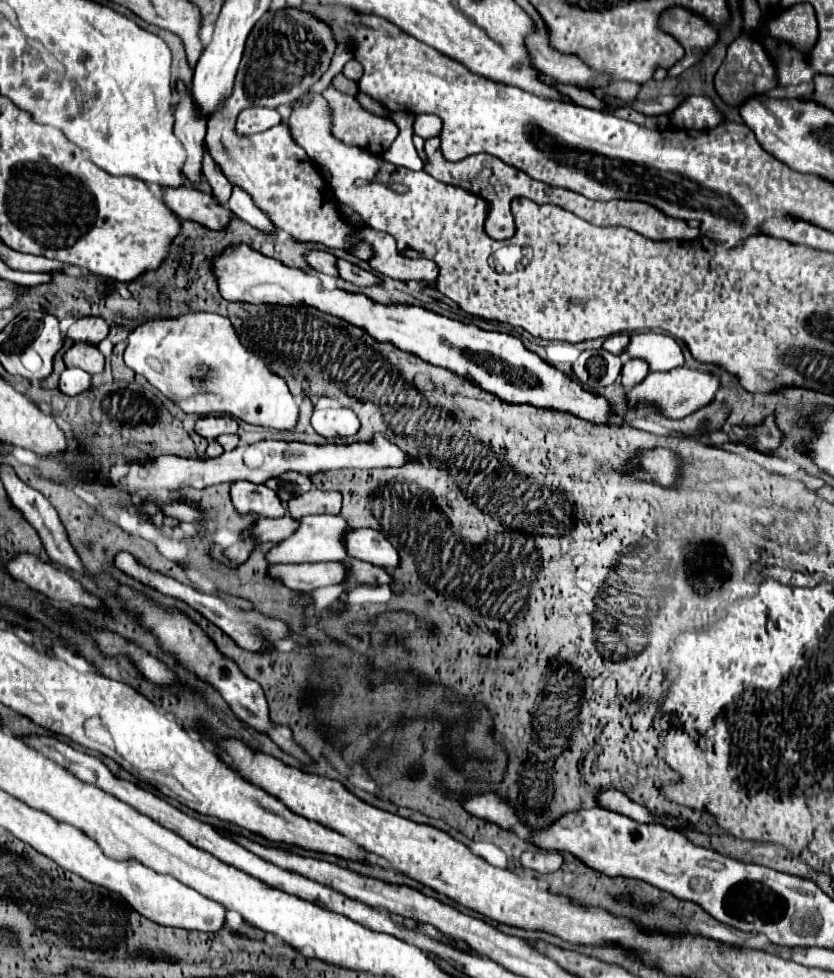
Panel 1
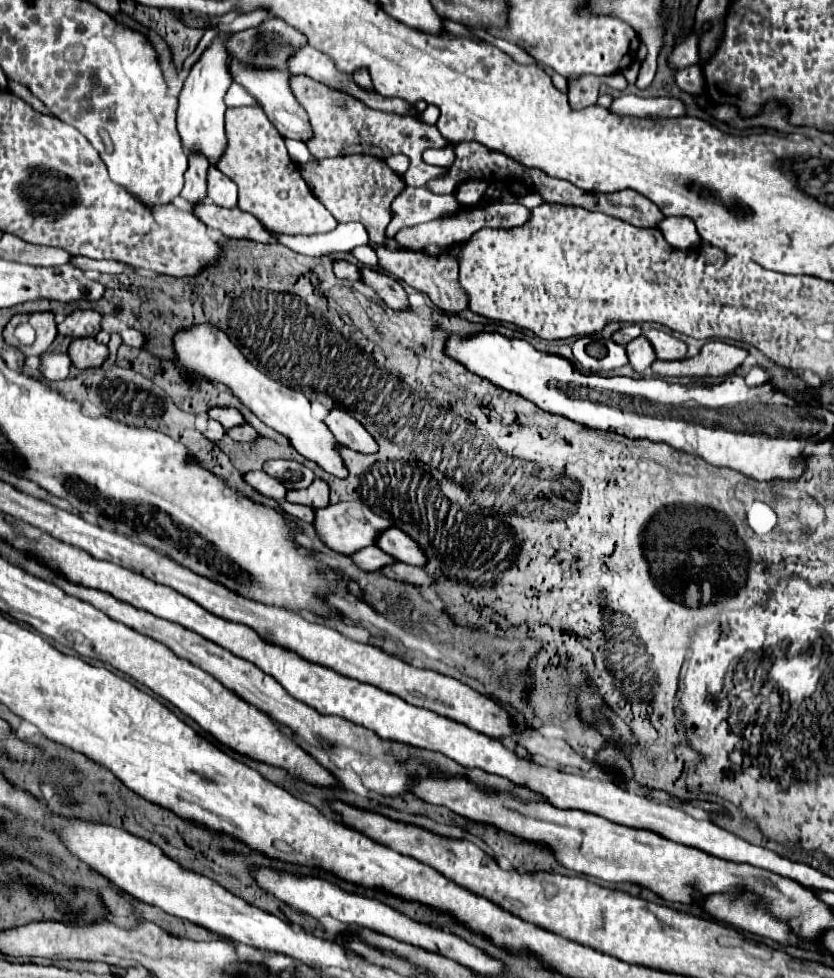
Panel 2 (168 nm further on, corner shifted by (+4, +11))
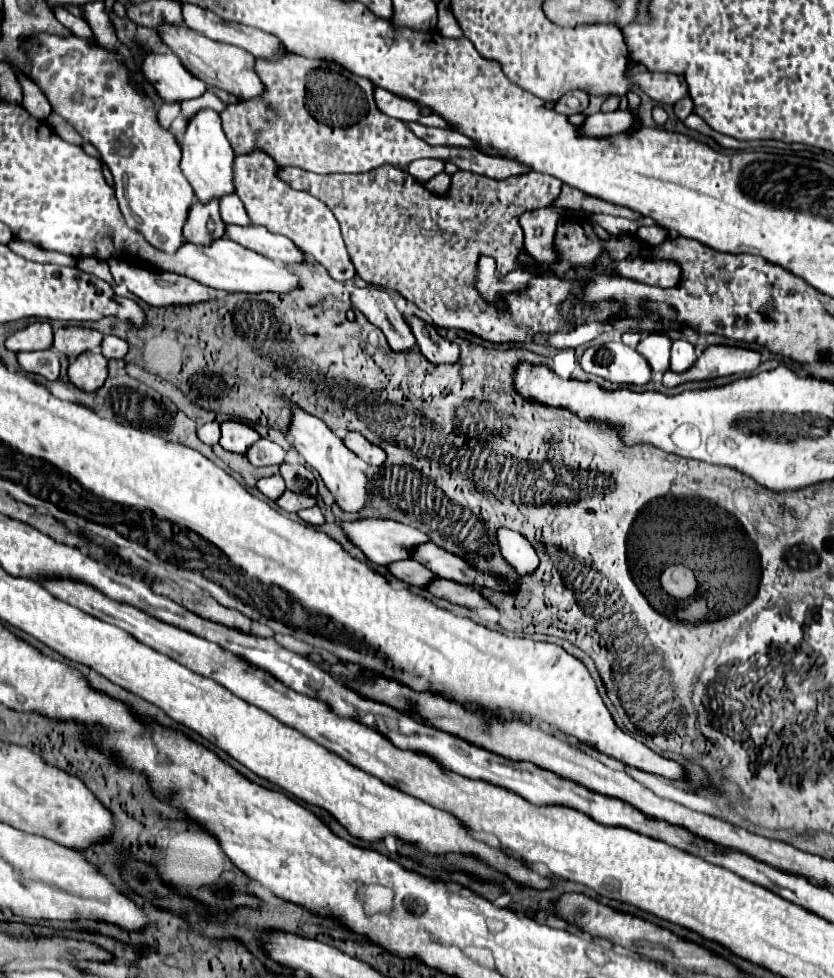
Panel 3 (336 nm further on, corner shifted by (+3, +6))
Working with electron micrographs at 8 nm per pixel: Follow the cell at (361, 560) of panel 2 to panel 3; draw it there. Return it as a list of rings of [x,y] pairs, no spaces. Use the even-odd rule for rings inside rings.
[[[403,560],[401,564],[391,564],[389,570],[393,572],[393,576],[397,576],[403,582],[415,584],[415,586],[429,586],[433,580],[437,580],[439,576],[433,574],[429,568],[425,568],[423,564],[419,564],[417,560]]]

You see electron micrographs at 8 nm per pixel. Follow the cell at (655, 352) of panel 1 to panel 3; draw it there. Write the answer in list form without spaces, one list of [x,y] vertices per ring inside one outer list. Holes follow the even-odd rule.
[[[675,340],[671,346],[671,370],[673,372],[685,372],[689,370],[697,360],[695,348],[687,340]]]

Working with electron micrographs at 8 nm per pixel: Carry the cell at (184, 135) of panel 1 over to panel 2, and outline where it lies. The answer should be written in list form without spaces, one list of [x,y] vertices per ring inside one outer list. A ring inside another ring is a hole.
[[[188,153],[188,169],[184,173],[184,189],[182,189],[182,197],[194,205],[198,201],[206,199],[206,169],[208,169],[208,159],[202,153]]]

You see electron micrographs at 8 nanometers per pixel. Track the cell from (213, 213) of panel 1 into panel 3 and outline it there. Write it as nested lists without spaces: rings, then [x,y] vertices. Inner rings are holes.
[[[227,226],[227,234],[231,240],[241,244],[243,248],[249,248],[261,256],[271,258],[271,260],[279,260],[283,264],[305,262],[305,252],[299,250],[289,238],[279,236],[279,234],[271,234],[265,228],[259,228],[259,226],[231,228],[231,226]]]

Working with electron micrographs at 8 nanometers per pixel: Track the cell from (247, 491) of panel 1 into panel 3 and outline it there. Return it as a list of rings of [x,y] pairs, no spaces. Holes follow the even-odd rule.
[[[273,474],[269,478],[261,478],[257,482],[257,488],[269,498],[269,500],[277,500],[283,492],[285,492],[285,482],[281,478],[281,474]]]

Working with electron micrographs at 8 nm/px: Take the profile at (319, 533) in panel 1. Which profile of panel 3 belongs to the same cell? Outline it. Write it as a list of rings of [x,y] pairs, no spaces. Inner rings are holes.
[[[357,520],[343,524],[347,536],[359,546],[373,564],[389,566],[399,560],[409,560],[411,552],[431,538],[407,524],[395,520]]]

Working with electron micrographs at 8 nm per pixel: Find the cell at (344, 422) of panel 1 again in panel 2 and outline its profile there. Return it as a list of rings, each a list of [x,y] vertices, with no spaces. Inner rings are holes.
[[[334,407],[326,415],[324,423],[332,431],[332,435],[336,437],[336,441],[340,445],[346,445],[346,447],[360,451],[360,453],[376,453],[378,451],[378,443],[374,441],[374,437],[346,409]]]

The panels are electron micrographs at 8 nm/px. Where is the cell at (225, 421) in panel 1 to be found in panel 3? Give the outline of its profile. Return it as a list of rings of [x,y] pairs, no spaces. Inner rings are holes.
[[[229,420],[229,422],[223,422],[221,424],[221,446],[229,452],[235,452],[235,454],[247,454],[247,450],[259,440],[261,436],[247,424],[243,422],[235,422],[235,420]]]

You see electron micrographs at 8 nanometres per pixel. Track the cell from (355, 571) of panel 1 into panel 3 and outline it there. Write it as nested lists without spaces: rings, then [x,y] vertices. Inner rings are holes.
[[[439,580],[439,584],[431,584],[431,588],[427,588],[433,596],[449,600],[453,604],[459,606],[467,606],[467,608],[493,608],[491,602],[487,602],[487,598],[475,590],[475,588],[467,588],[459,582],[453,580]]]

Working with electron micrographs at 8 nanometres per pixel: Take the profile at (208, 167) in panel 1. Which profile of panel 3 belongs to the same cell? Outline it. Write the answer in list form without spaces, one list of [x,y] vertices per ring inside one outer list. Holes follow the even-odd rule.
[[[227,196],[227,200],[221,200],[219,206],[221,206],[221,218],[225,224],[237,224],[237,226],[251,224],[251,220],[243,208],[243,202],[237,196]]]

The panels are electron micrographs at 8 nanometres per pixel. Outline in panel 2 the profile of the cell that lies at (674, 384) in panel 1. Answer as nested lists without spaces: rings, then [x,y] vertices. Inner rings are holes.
[[[708,341],[692,359],[654,361],[652,373],[658,377],[722,377],[734,373],[746,355],[744,349],[722,341]]]

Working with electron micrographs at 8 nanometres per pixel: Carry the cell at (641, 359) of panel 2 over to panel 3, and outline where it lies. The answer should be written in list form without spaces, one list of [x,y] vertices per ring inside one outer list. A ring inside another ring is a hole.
[[[647,334],[637,344],[637,350],[647,358],[653,372],[665,374],[669,370],[669,350],[671,338],[667,334]]]

